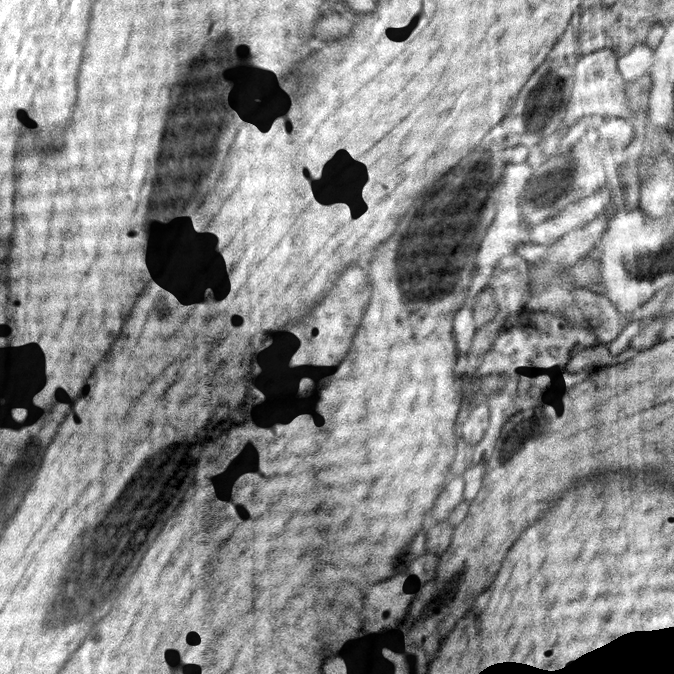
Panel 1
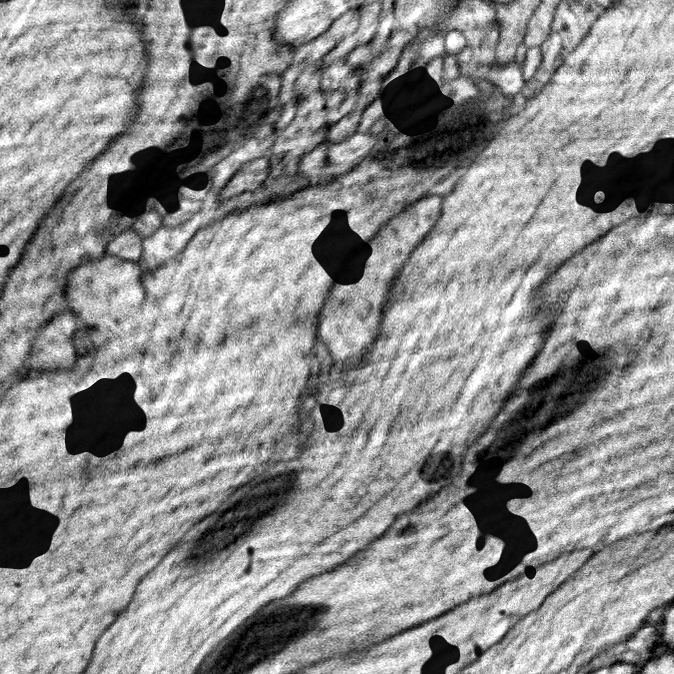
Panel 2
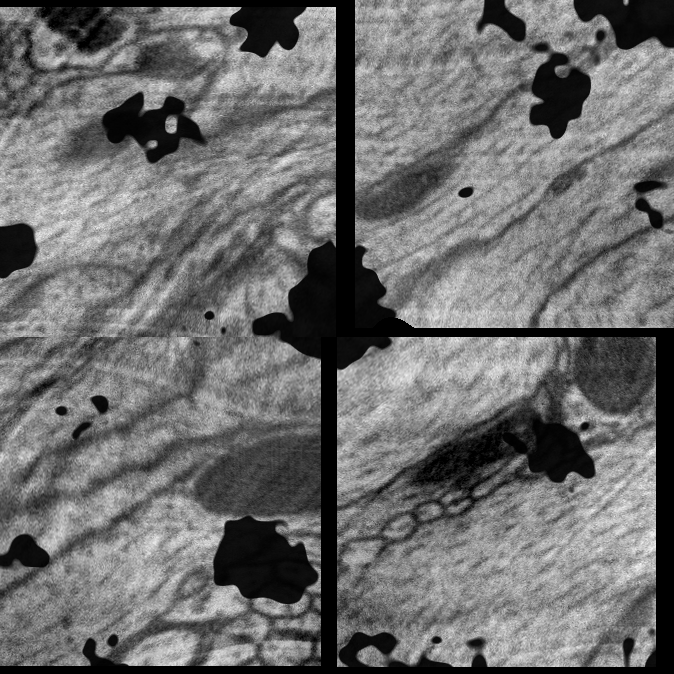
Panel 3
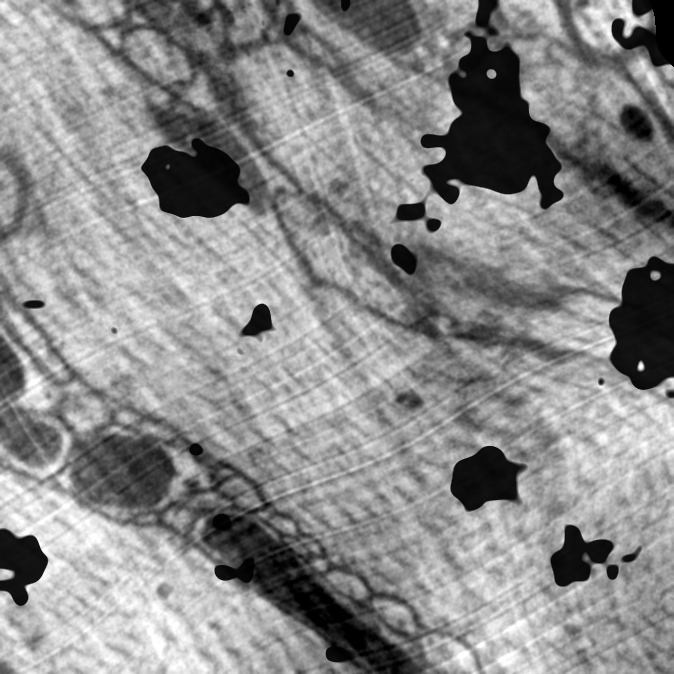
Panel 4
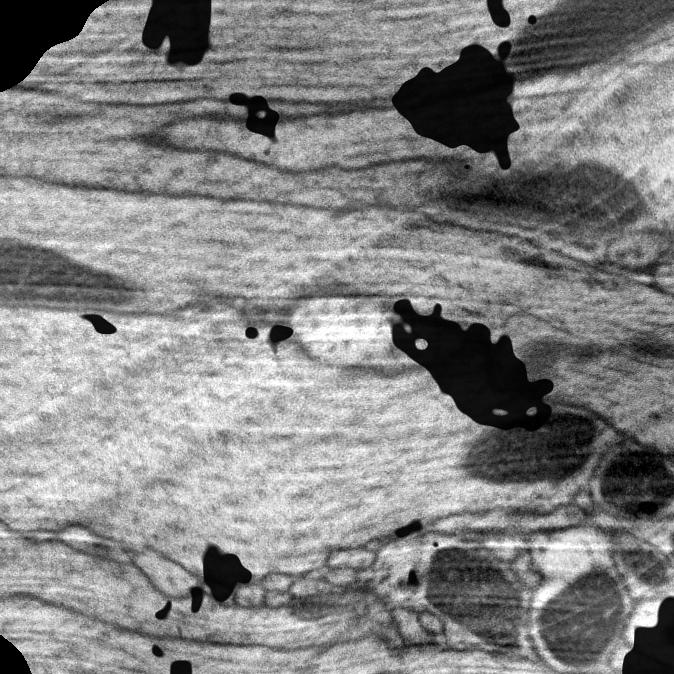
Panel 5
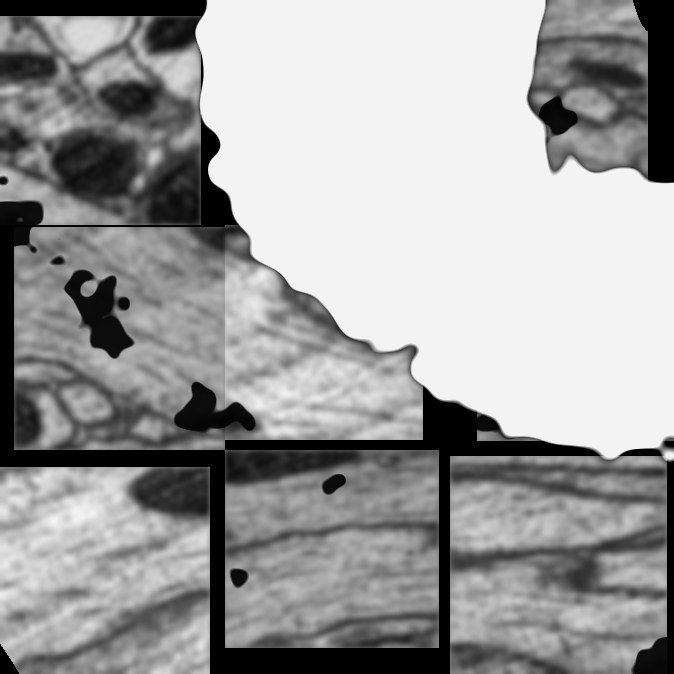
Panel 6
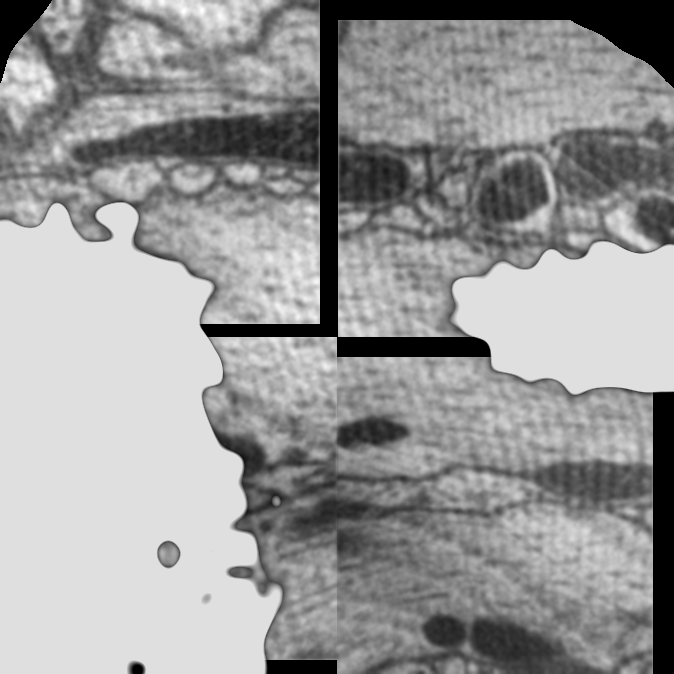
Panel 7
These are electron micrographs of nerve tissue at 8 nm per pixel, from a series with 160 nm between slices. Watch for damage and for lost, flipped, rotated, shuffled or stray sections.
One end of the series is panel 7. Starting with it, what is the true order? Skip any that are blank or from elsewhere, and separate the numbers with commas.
7, 4, 3, 5, 6, 1, 2

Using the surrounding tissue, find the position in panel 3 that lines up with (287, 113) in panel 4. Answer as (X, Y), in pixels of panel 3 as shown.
(200, 329)

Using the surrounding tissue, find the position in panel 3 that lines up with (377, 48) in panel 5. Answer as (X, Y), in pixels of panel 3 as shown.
(132, 571)

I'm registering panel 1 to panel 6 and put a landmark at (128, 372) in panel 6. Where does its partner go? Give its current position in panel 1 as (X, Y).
(376, 29)

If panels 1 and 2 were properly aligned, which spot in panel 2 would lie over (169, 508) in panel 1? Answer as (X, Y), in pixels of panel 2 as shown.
(247, 487)

